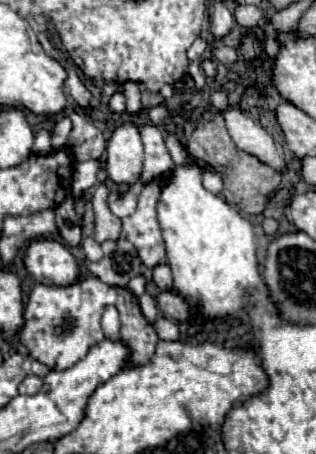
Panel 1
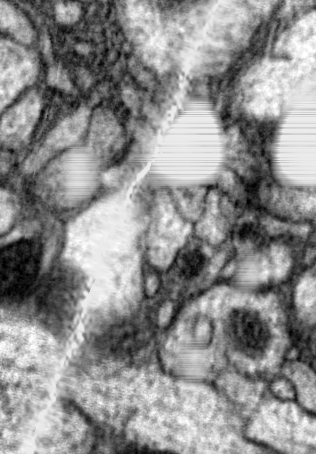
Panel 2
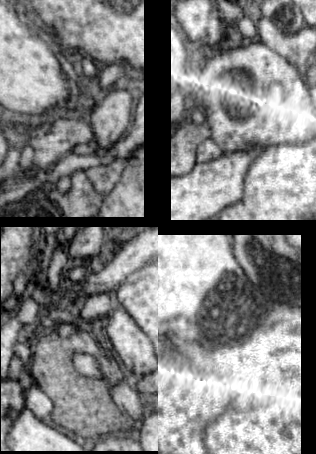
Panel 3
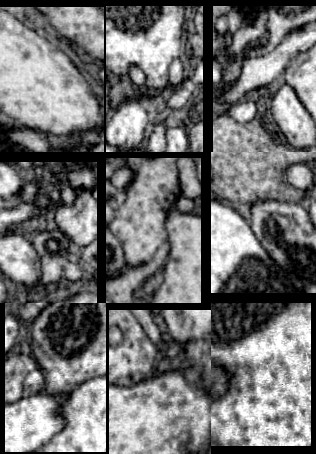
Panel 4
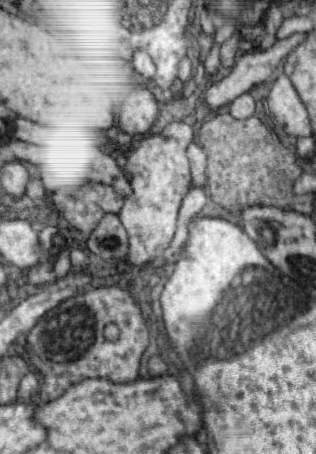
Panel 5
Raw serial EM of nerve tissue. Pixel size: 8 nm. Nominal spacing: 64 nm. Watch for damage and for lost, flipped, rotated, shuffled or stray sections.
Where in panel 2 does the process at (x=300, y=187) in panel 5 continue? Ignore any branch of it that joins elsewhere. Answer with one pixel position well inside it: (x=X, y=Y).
(x=69, y=133)

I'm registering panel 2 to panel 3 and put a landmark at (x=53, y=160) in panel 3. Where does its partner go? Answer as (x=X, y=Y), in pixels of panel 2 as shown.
(x=239, y=177)

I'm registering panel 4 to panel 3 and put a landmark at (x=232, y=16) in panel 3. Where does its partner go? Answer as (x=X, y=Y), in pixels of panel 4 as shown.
(x=58, y=263)

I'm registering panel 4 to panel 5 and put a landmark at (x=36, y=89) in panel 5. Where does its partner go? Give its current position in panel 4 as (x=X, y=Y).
(x=35, y=95)

